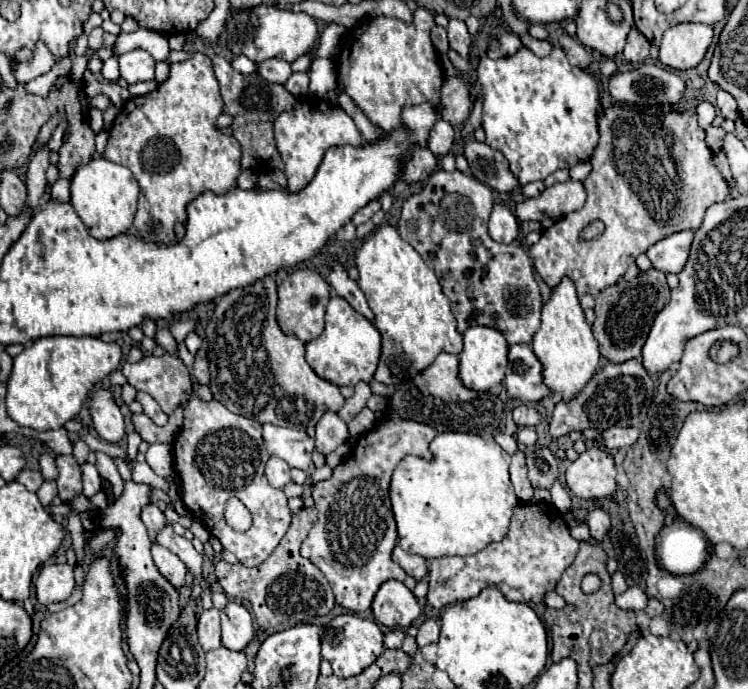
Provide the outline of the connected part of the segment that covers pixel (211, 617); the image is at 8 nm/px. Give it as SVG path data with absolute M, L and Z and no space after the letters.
M204 609L198 617L198 637L204 651L220 647L220 613L218 609Z

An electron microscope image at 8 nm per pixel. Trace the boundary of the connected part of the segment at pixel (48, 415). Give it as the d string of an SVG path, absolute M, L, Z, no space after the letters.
M42 337L14 357L14 369L8 381L6 409L8 415L38 431L58 429L76 417L88 391L116 371L122 361L122 347L98 337Z

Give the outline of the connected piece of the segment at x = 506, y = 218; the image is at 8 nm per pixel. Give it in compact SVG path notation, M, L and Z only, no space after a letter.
M494 205L488 221L488 233L498 243L512 243L518 237L518 219L508 207Z

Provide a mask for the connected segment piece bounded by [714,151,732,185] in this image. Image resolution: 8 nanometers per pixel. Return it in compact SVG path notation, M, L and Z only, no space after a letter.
M718 151L716 155L714 155L714 165L718 167L718 171L724 175L724 179L728 179L728 183L732 185L732 175L730 175L730 165L728 165L728 159L726 159L726 155L722 153L722 151Z

